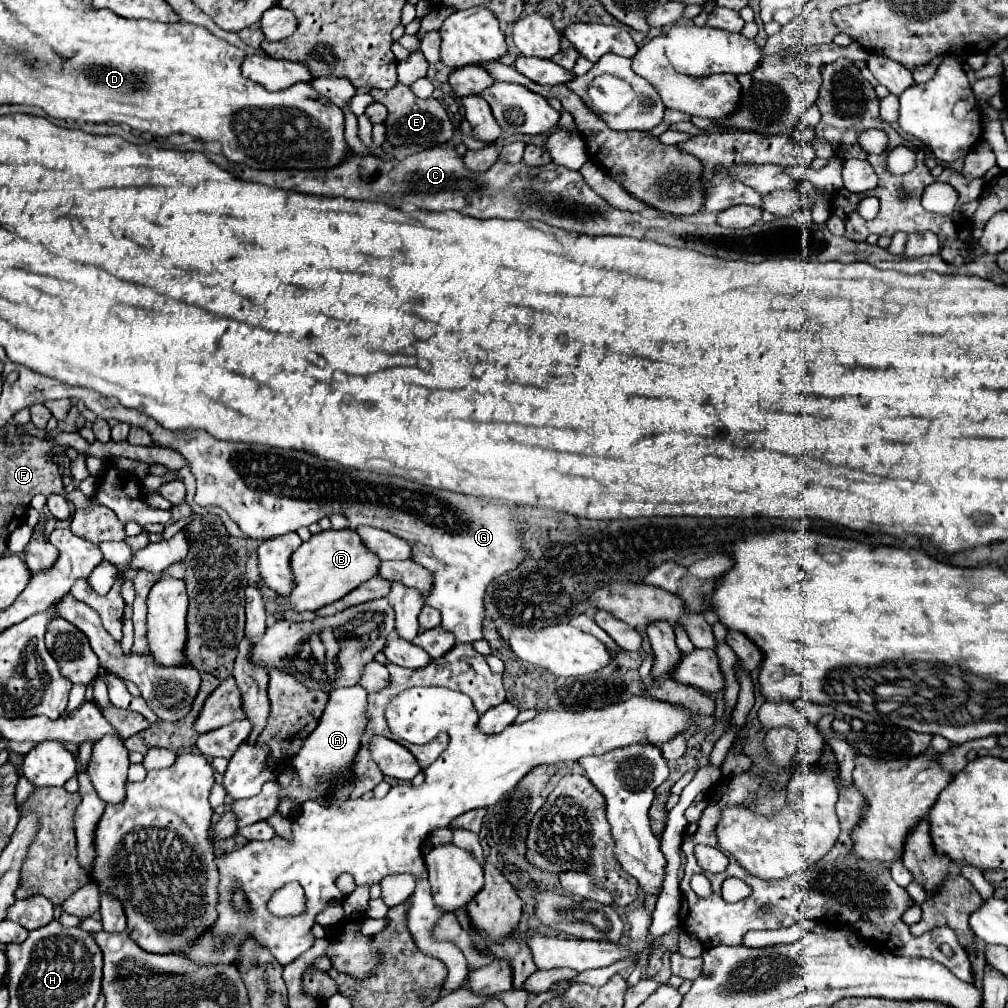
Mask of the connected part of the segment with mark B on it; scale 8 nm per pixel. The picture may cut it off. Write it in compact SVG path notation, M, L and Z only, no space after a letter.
M328 529L312 535L310 541L302 543L300 549L292 555L292 571L296 577L296 589L292 591L290 599L278 597L282 607L294 611L316 611L324 605L330 605L350 591L354 591L360 583L366 583L374 575L378 575L378 555L364 547L360 535L354 529Z

